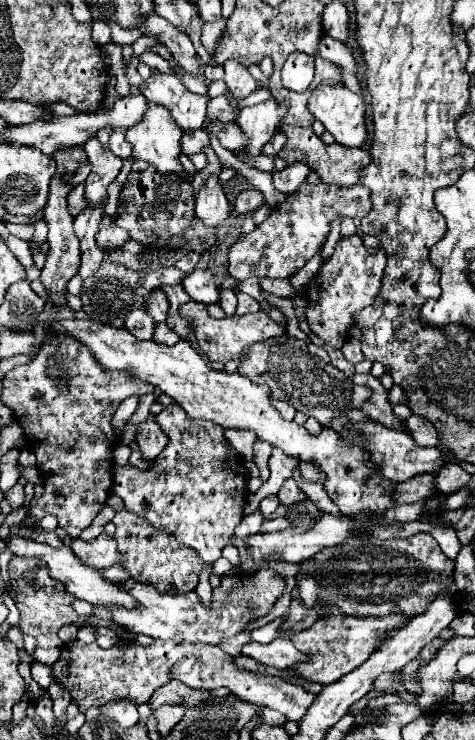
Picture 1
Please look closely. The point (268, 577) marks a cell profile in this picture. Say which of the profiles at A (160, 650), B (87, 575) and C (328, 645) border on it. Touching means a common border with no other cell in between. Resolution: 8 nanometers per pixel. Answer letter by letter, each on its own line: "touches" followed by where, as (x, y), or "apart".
A: touches (186, 641)
B: touches (135, 600)
C: apart

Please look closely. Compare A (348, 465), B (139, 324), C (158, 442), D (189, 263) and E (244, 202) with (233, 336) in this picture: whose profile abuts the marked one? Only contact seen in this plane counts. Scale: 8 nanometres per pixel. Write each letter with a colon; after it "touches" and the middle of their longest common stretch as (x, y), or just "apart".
A: touches (200, 351)
B: apart
C: apart
D: apart
E: apart

